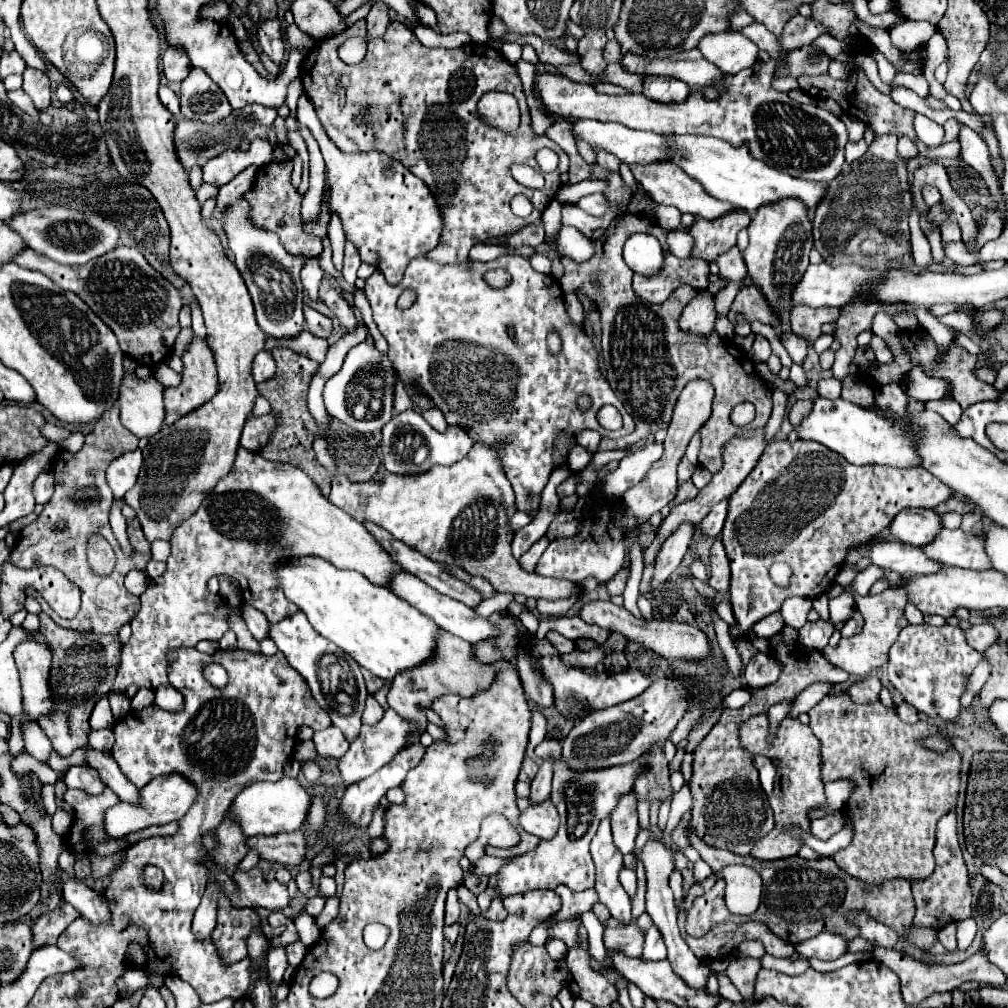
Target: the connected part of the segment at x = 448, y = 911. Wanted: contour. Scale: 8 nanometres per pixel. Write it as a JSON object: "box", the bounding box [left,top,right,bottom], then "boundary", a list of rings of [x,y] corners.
{"box":[445,890,459,924],"boundary":[[[449,890],[447,906],[445,906],[445,924],[455,924],[459,918],[459,898],[457,890]]]}

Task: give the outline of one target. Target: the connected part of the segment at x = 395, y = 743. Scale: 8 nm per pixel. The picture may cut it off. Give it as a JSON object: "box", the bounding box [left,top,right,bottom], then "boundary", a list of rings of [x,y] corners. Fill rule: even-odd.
{"box":[339,708,413,786],"boundary":[[[391,708],[385,712],[381,722],[377,722],[373,726],[361,726],[361,732],[359,732],[357,740],[351,742],[347,754],[339,760],[339,772],[341,772],[343,784],[351,786],[351,784],[361,782],[361,780],[369,778],[371,774],[375,774],[381,766],[385,766],[385,762],[389,762],[393,758],[393,754],[397,754],[397,750],[407,746],[405,736],[411,730],[413,730],[413,726],[407,720],[403,720],[397,712],[393,712]]]}

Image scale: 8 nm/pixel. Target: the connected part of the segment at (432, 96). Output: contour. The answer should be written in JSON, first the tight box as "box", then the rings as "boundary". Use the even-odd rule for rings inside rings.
{"box":[301,20,569,266],"boundary":[[[357,20],[343,36],[325,38],[309,50],[301,64],[301,80],[323,128],[343,152],[383,150],[393,154],[395,124],[397,120],[403,122],[407,168],[423,178],[433,192],[443,218],[441,240],[425,254],[425,258],[441,266],[467,266],[471,262],[469,250],[473,244],[513,234],[519,228],[537,222],[545,206],[549,206],[555,192],[561,188],[559,174],[569,168],[569,158],[555,142],[531,132],[531,116],[521,80],[517,78],[513,64],[489,44],[465,44],[461,64],[461,48],[427,48],[417,40],[413,30],[401,22],[391,22],[381,38],[367,38],[367,22]],[[353,36],[367,40],[367,54],[359,64],[349,66],[341,62],[337,48]],[[489,90],[509,92],[517,98],[521,110],[521,128],[517,134],[493,130],[477,120],[477,100]],[[539,148],[557,152],[559,168],[551,174],[543,174],[543,190],[525,188],[511,176],[511,166],[525,164],[537,168],[535,152]],[[515,194],[523,194],[531,200],[533,214],[529,218],[513,216],[509,202]]]}

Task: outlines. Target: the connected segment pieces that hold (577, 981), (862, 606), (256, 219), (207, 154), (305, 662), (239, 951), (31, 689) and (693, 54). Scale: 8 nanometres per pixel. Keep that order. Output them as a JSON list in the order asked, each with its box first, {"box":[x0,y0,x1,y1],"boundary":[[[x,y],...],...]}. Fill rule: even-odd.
[{"box":[565,950,617,1006],"boundary":[[[569,950],[565,956],[565,964],[571,974],[569,986],[575,996],[581,996],[593,1006],[609,1006],[617,998],[617,988],[591,968],[587,950]]]},{"box":[823,588,907,676],"boundary":[[[889,588],[877,596],[855,596],[855,606],[857,610],[863,614],[865,618],[865,626],[861,630],[861,634],[855,634],[851,638],[841,638],[841,642],[837,644],[837,650],[827,646],[823,650],[823,656],[837,668],[847,670],[853,676],[867,676],[867,672],[871,672],[873,668],[879,668],[887,662],[887,654],[889,648],[893,646],[893,642],[897,640],[899,632],[907,626],[907,620],[903,616],[903,608],[905,608],[905,592],[897,590],[897,588]]]},{"box":[245,160,321,256],"boundary":[[[283,160],[283,162],[269,162],[267,166],[261,166],[255,174],[255,180],[251,184],[251,190],[245,192],[245,200],[249,202],[249,218],[251,222],[267,232],[275,232],[285,246],[287,252],[291,254],[307,254],[307,256],[317,256],[321,248],[321,240],[317,236],[305,234],[301,228],[301,202],[303,194],[291,184],[291,170],[293,170],[293,160]]]},{"box":[175,104,277,170],"boundary":[[[249,104],[241,110],[233,110],[225,120],[207,126],[205,122],[199,120],[187,120],[179,118],[175,126],[175,152],[185,170],[191,170],[193,166],[205,166],[213,156],[223,154],[225,150],[237,150],[241,140],[255,140],[263,138],[269,140],[269,128],[273,126],[273,120],[277,118],[277,110],[261,106],[261,104]]]},{"box":[269,612,343,710],"boundary":[[[295,612],[293,616],[287,616],[287,618],[283,618],[281,622],[271,624],[271,626],[269,626],[269,638],[271,638],[271,640],[277,644],[277,648],[285,654],[287,662],[307,680],[307,684],[309,684],[309,688],[311,688],[311,692],[313,692],[317,704],[319,704],[323,710],[331,710],[329,702],[327,702],[327,698],[325,698],[325,694],[323,694],[323,690],[321,690],[319,660],[321,660],[321,656],[325,656],[325,654],[343,656],[343,654],[341,654],[343,650],[337,648],[337,646],[333,646],[333,642],[321,638],[321,634],[317,634],[317,632],[313,630],[313,626],[309,626],[305,614],[301,614],[301,612]]]},{"box":[213,896,261,966],"boundary":[[[221,896],[217,906],[217,926],[213,930],[213,944],[225,966],[235,964],[247,956],[245,940],[249,930],[261,924],[253,908],[237,908],[229,898]]]},{"box":[15,638,53,720],"boundary":[[[29,638],[21,642],[15,652],[15,662],[21,674],[21,688],[25,700],[25,712],[37,720],[41,714],[49,714],[53,702],[49,702],[49,666],[51,652],[43,642]]]},{"box":[621,50,721,88],"boundary":[[[687,50],[663,60],[659,58],[647,60],[639,54],[623,54],[621,66],[625,72],[631,74],[645,74],[645,76],[657,74],[657,76],[681,78],[691,88],[709,86],[721,76],[721,70],[717,70],[711,62],[707,62],[699,50]]]}]

